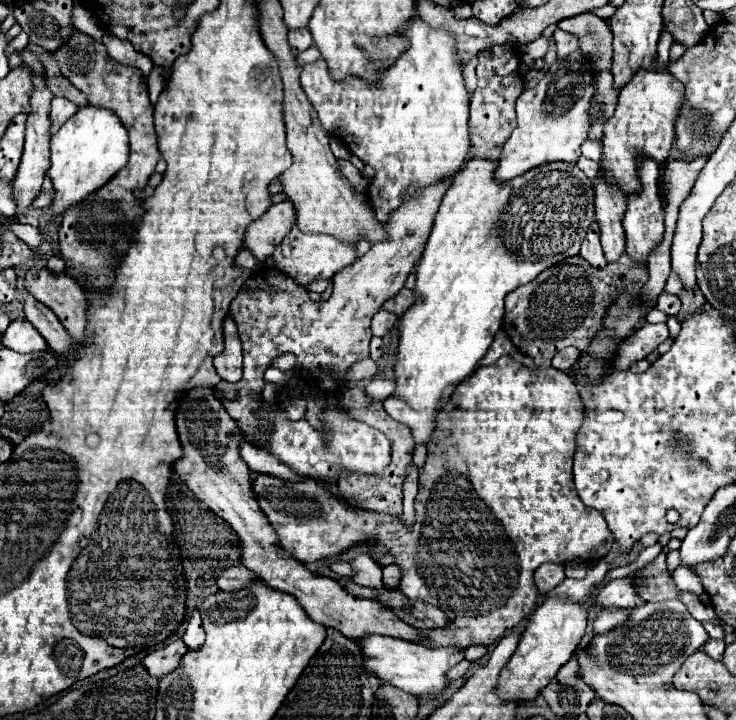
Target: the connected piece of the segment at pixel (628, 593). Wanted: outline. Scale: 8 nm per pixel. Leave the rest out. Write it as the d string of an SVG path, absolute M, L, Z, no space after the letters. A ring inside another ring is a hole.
M628 578L612 580L594 598L594 604L600 606L602 610L608 610L608 608L628 608L628 610L632 610L634 606L640 606L642 602L644 600L638 596L632 580L628 580Z

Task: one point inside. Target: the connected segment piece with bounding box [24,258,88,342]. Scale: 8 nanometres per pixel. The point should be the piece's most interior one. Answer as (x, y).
(61, 294)

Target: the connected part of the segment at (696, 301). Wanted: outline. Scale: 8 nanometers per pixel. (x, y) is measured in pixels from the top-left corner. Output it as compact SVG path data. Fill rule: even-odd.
M696 286L694 290L682 290L680 294L680 300L682 300L682 310L680 310L680 314L676 316L680 322L690 314L690 312L696 312L696 310L702 310L702 304L706 302L706 298L702 296L702 292L700 292L700 288Z

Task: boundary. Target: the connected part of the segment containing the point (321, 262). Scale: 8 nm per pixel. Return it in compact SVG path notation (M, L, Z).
M296 226L292 232L276 246L274 250L274 266L290 276L298 286L308 286L310 282L316 280L330 280L338 270L346 268L356 260L356 248L350 244L342 244L334 236L324 236L324 234L302 234Z

